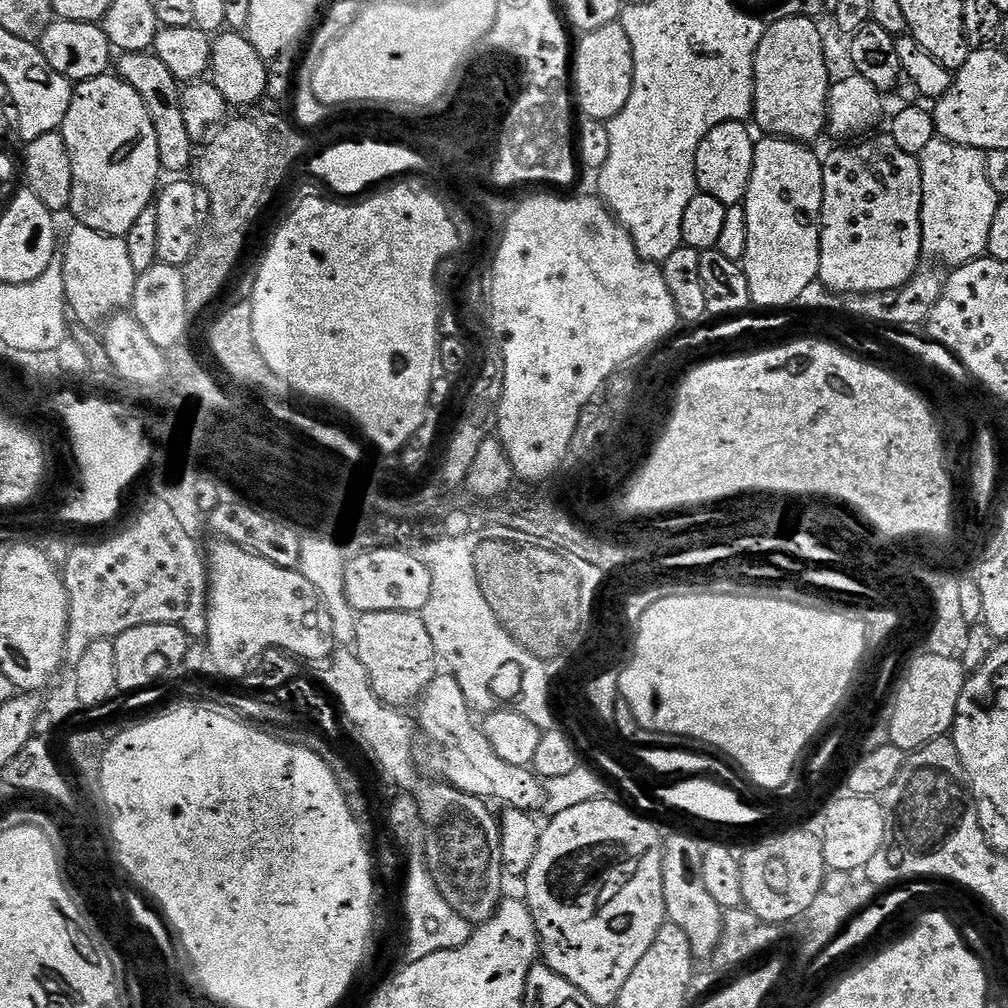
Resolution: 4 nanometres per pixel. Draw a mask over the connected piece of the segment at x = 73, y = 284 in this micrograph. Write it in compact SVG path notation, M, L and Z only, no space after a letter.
M73 223L64 239L63 290L68 309L77 323L97 327L113 312L133 303L139 273L131 265L124 237L102 235L85 224Z

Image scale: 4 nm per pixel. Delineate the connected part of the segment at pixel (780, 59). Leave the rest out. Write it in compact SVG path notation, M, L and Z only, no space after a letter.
M803 16L802 18L786 18L782 22L777 24L769 24L765 27L764 37L762 42L758 46L756 51L756 57L754 58L754 102L752 103L752 115L751 119L756 120L755 127L761 128L761 133L768 136L779 136L785 140L798 140L801 142L813 142L820 135L824 136L826 132L827 118L827 104L828 104L828 92L830 87L830 79L828 80L828 56L824 53L824 36L820 33L820 28L816 25L817 21L811 16Z

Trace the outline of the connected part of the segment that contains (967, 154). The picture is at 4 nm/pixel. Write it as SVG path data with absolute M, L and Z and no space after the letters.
M935 139L926 146L926 150L918 157L922 170L922 246L923 255L940 264L948 264L949 269L961 268L972 260L981 259L988 251L990 242L990 226L994 226L994 214L998 210L1000 200L987 176L987 155L979 148L968 144L955 144L949 140Z

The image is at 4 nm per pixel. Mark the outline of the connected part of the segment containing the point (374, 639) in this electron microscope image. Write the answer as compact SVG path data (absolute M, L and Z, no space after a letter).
M398 610L362 612L356 617L356 624L354 651L362 666L366 666L374 694L378 694L380 701L391 708L403 709L404 704L415 705L438 675L438 657L423 615Z

